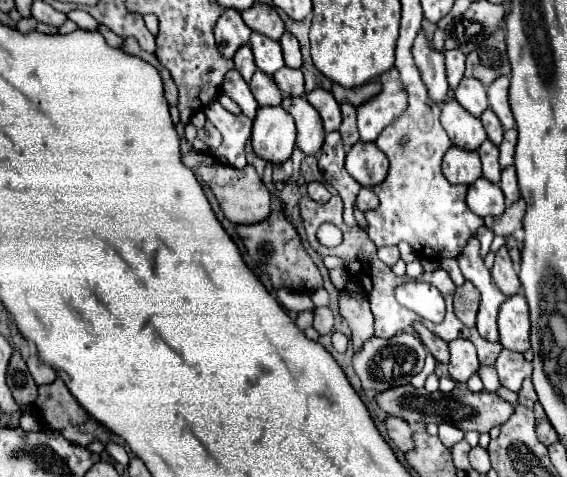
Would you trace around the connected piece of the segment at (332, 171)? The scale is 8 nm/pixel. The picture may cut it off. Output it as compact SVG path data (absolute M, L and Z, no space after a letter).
M340 132L326 134L324 146L318 156L318 168L324 176L324 180L328 184L332 184L344 200L344 222L348 226L358 226L356 218L352 216L352 206L354 206L354 200L362 186L344 168L344 146L342 146Z

